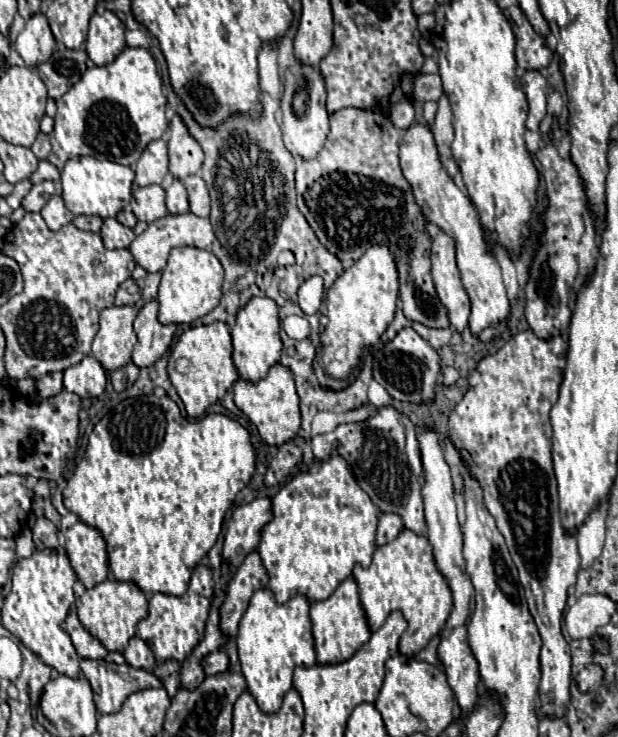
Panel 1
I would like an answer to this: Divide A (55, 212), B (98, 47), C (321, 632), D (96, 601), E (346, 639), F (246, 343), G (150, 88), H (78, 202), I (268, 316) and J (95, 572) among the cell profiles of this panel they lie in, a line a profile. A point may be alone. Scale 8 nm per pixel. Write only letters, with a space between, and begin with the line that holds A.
A
B
C E
D
F I
G
H
J

